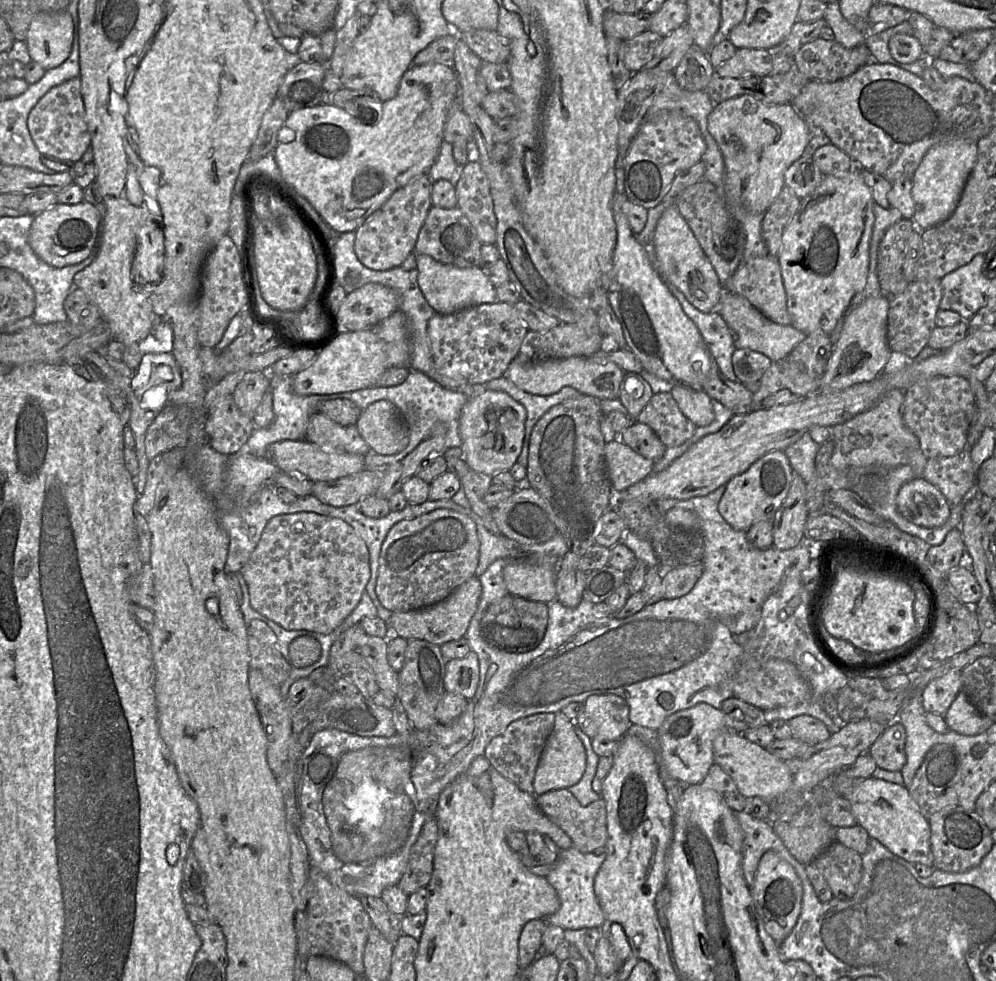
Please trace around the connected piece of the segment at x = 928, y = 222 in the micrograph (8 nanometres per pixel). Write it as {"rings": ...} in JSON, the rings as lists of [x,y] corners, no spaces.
{"rings":[[[956,140],[932,147],[912,176],[911,194],[915,202],[912,222],[926,230],[946,221],[956,210],[976,162],[977,142]]]}

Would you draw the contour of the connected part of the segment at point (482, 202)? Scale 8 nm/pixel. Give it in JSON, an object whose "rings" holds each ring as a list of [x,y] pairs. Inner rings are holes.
{"rings":[[[469,161],[460,168],[455,177],[457,206],[468,218],[482,244],[496,244],[497,219],[494,212],[493,199],[489,180],[477,161]]]}

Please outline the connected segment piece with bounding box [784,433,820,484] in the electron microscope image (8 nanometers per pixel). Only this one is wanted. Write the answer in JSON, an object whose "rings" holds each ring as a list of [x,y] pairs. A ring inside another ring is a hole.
{"rings":[[[805,433],[784,450],[794,473],[801,476],[805,484],[816,475],[815,460],[819,446],[808,433]]]}

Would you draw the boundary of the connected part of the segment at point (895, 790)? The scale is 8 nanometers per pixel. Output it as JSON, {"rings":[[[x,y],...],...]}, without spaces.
{"rings":[[[871,776],[856,786],[845,799],[851,804],[857,825],[864,828],[870,838],[876,839],[894,855],[907,862],[933,866],[928,818],[919,811],[904,785]]]}

